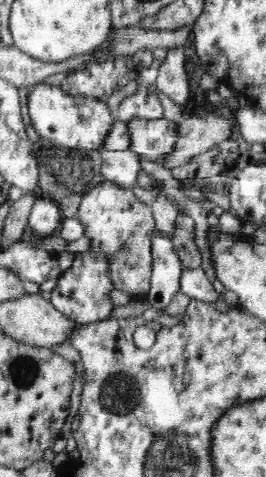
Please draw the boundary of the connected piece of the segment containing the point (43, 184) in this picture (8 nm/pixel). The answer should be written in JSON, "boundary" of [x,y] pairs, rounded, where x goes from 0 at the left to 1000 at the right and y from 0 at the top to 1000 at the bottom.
{"boundary":[[[150,289],[124,298],[124,319],[143,340],[150,365],[150,411],[199,419],[244,455],[289,455],[305,409],[342,390],[376,384],[383,367],[380,319],[263,312],[214,306],[199,296]]]}

